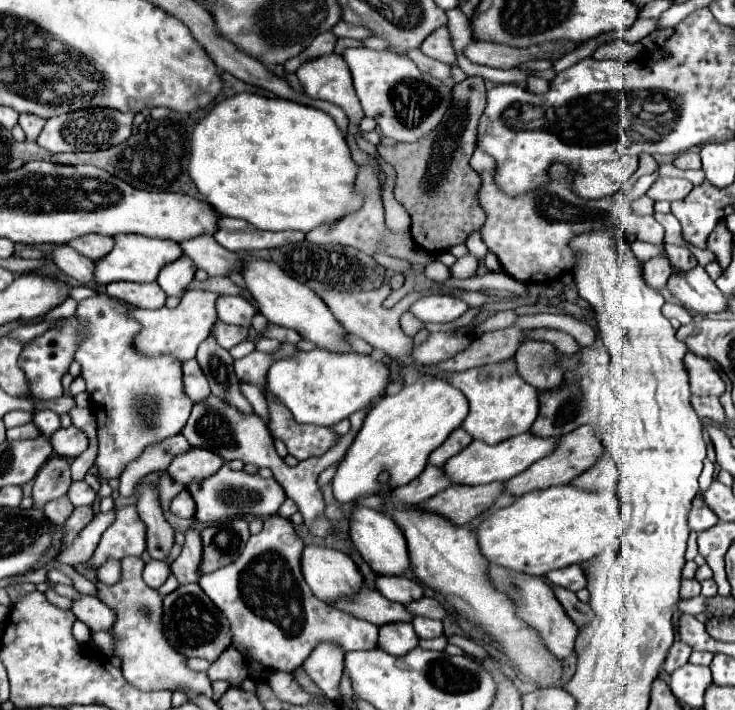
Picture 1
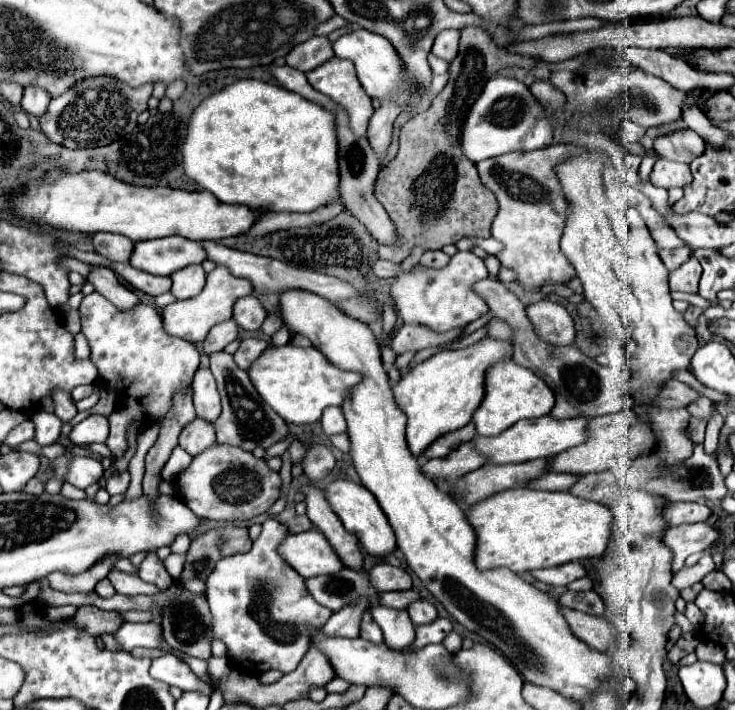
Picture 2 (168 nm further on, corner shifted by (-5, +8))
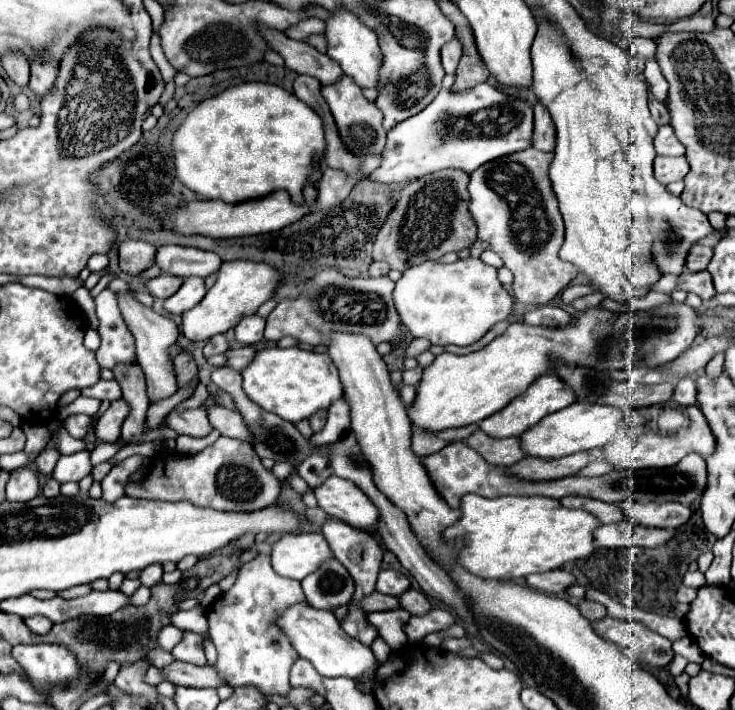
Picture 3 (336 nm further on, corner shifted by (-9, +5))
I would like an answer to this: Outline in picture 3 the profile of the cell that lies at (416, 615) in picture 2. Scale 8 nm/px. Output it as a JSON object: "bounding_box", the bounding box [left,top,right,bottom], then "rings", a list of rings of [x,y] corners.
{"bounding_box":[399,589,431,617],"rings":[[[409,589],[405,595],[399,597],[399,601],[401,601],[403,609],[407,609],[411,615],[417,615],[417,617],[431,611],[429,599],[421,591],[415,591],[415,589]]]}

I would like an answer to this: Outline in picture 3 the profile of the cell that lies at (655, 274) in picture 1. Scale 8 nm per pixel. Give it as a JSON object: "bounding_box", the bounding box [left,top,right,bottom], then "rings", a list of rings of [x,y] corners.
{"bounding_box":[685,245,713,271],"rings":[[[693,245],[685,257],[685,269],[687,271],[703,271],[709,263],[709,257],[713,255],[711,247],[701,247],[701,245]]]}

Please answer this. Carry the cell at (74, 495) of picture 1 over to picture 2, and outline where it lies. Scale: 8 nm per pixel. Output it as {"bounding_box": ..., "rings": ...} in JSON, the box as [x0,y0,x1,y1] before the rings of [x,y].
{"bounding_box":[65,456,103,488],"rings":[[[73,456],[69,460],[69,472],[65,472],[65,482],[71,482],[77,488],[87,488],[97,482],[103,474],[103,466],[97,458],[91,456]]]}

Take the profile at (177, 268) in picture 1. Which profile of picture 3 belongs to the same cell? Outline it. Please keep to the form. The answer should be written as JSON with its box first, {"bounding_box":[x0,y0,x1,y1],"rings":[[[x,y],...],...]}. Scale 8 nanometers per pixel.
{"bounding_box":[165,277,207,315],"rings":[[[187,277],[183,279],[183,285],[179,287],[179,291],[169,299],[165,299],[165,309],[169,313],[181,315],[183,311],[195,307],[205,297],[205,293],[207,293],[207,287],[201,277]]]}

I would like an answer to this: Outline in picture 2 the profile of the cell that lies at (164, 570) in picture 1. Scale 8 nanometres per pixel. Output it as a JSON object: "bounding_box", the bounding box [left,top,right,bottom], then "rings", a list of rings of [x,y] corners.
{"bounding_box":[139,552,173,590],"rings":[[[155,552],[147,554],[145,560],[141,562],[141,566],[139,566],[139,578],[141,578],[143,582],[155,584],[159,590],[167,590],[167,588],[173,584],[173,580],[171,580],[169,574],[165,572],[163,562],[157,558]]]}

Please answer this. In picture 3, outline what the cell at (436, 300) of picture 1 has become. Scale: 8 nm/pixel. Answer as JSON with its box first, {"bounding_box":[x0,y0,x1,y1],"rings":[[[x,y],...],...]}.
{"bounding_box":[393,257,513,345],"rings":[[[475,257],[459,259],[451,265],[439,265],[435,261],[429,261],[417,267],[409,267],[403,273],[403,277],[395,283],[393,301],[409,333],[413,337],[425,337],[433,345],[471,345],[477,339],[481,339],[497,321],[507,319],[513,307],[511,295],[495,277],[495,267],[485,265],[481,259],[475,259]]]}

